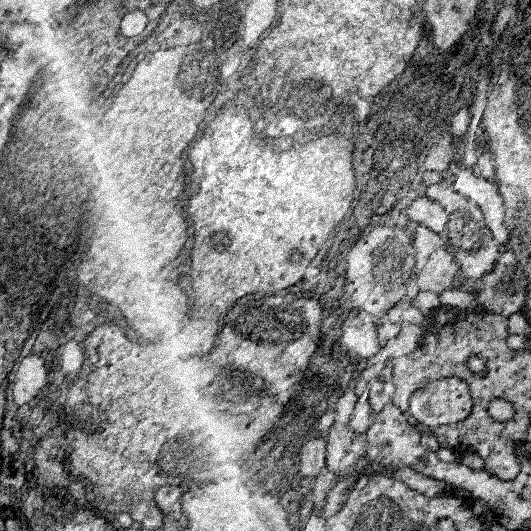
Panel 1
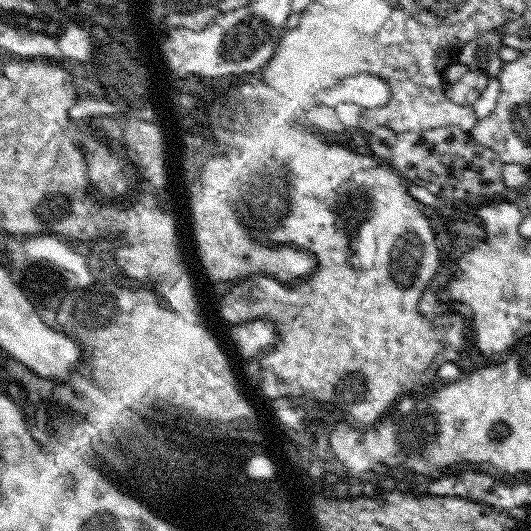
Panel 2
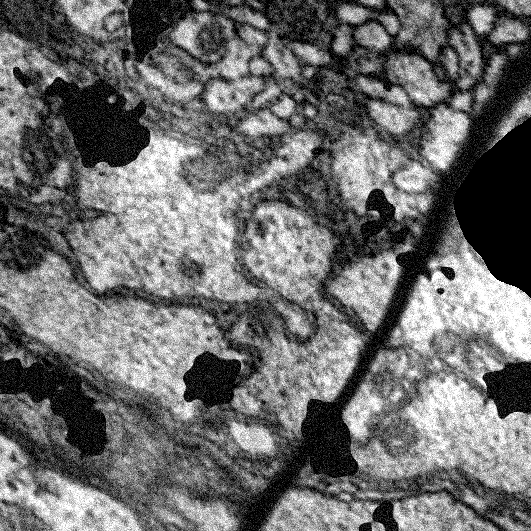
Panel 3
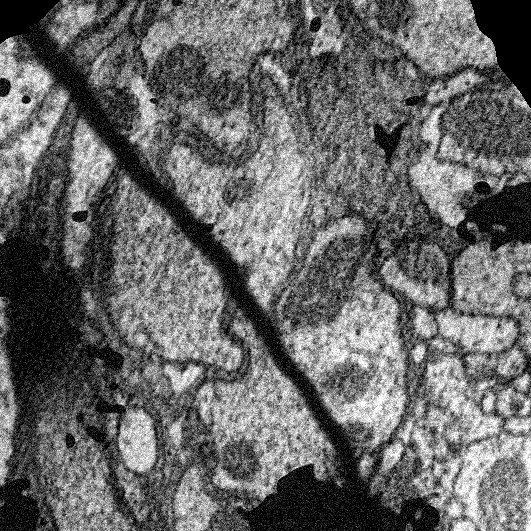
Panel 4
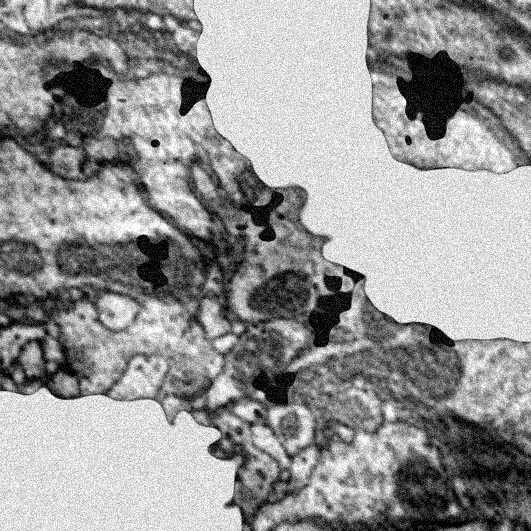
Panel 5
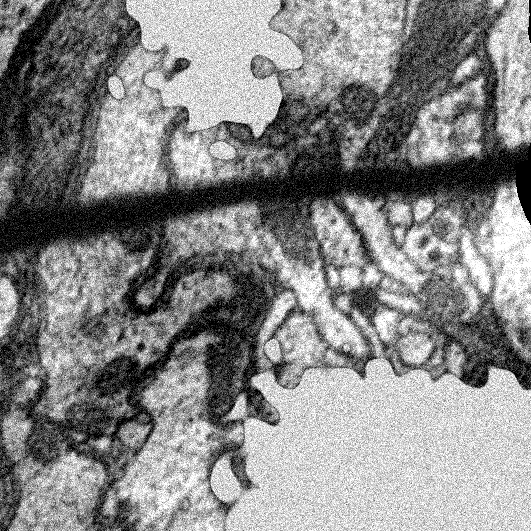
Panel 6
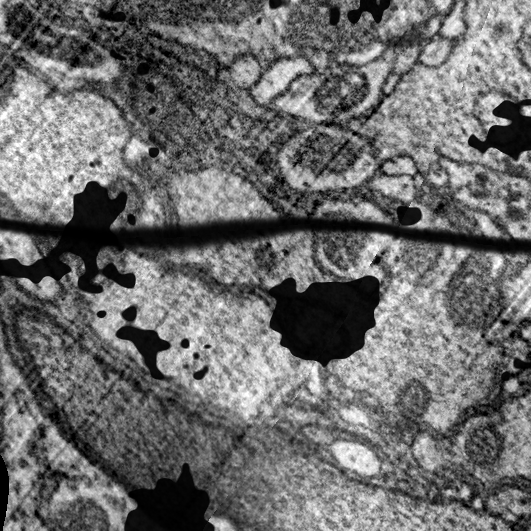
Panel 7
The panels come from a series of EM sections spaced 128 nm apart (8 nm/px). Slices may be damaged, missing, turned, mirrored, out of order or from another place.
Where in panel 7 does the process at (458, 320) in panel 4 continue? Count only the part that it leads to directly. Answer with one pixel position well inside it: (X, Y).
(405, 166)

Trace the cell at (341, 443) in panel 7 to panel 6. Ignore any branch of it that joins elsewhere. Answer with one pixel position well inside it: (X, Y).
(0, 311)

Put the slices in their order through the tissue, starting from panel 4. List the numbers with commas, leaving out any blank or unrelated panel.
4, 2, 7, 1, 3, 6, 5

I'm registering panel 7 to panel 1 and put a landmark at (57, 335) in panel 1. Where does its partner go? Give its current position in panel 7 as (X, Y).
(320, 426)

